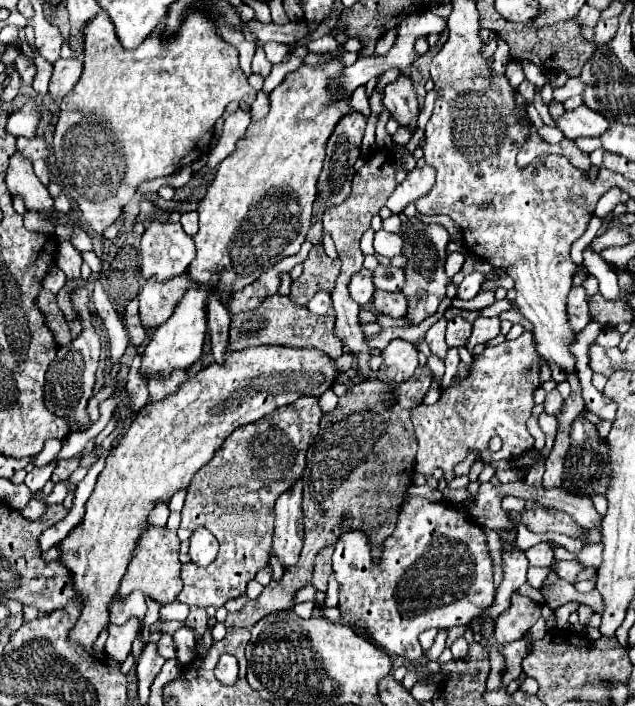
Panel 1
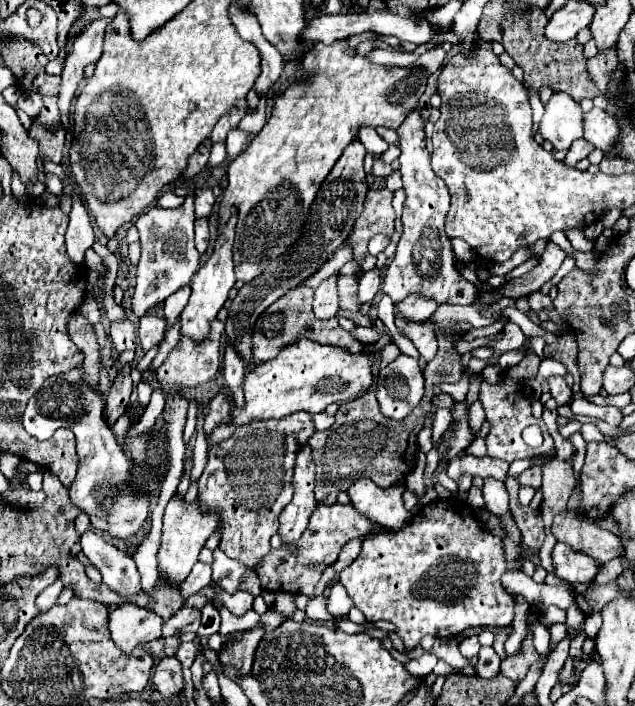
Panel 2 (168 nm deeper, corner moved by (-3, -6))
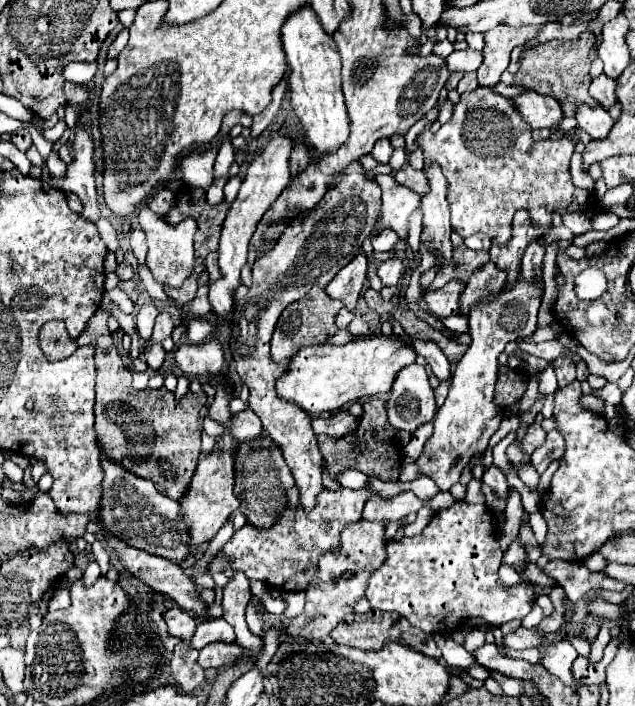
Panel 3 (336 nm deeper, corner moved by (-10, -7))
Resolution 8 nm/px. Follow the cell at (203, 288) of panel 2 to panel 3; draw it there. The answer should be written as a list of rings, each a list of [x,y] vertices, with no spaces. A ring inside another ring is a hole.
[[[273,131],[273,137],[265,145],[261,157],[257,157],[247,169],[247,177],[241,183],[239,195],[231,203],[227,217],[223,221],[223,229],[221,229],[221,239],[219,239],[221,279],[209,281],[211,315],[227,315],[233,309],[233,291],[241,285],[241,269],[247,263],[247,247],[249,247],[249,239],[255,231],[255,225],[259,223],[263,213],[271,207],[271,203],[277,199],[277,195],[285,189],[285,185],[291,179],[291,167],[289,167],[291,149],[293,149],[293,141],[287,135]]]

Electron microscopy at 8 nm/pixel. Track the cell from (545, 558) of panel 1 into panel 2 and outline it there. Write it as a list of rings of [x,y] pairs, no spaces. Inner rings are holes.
[[[558,542],[554,552],[554,566],[556,566],[556,576],[566,580],[568,584],[580,584],[580,582],[592,582],[598,574],[598,568],[602,566],[600,560],[594,560],[586,554],[574,552],[568,544]]]

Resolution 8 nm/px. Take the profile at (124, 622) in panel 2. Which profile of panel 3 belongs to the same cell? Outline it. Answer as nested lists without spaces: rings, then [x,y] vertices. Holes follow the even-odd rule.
[[[173,607],[173,609],[167,609],[163,617],[165,617],[165,623],[167,623],[167,633],[171,637],[179,637],[183,641],[189,641],[193,637],[197,623],[187,611]]]

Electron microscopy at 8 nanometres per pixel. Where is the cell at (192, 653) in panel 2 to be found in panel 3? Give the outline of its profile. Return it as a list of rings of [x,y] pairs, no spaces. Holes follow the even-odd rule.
[[[209,643],[199,651],[199,659],[197,665],[201,665],[203,669],[207,667],[227,667],[231,665],[237,657],[241,657],[243,651],[237,643]]]

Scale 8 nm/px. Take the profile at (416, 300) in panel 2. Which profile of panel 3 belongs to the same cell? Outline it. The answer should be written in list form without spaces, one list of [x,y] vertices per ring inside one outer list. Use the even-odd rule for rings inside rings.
[[[449,281],[441,289],[425,289],[423,301],[427,303],[429,311],[441,319],[451,317],[459,311],[459,295],[465,289],[465,283],[461,281]]]

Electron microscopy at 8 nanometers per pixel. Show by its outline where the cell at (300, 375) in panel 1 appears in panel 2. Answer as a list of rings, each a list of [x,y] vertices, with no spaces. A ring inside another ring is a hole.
[[[298,340],[296,344],[290,344],[280,352],[276,358],[258,364],[252,372],[246,374],[244,380],[244,394],[246,394],[246,406],[238,408],[234,400],[230,398],[232,404],[232,424],[222,424],[214,430],[208,440],[212,444],[218,444],[226,436],[232,436],[232,432],[240,424],[248,424],[250,420],[268,420],[268,418],[284,418],[294,412],[308,412],[308,414],[318,414],[322,412],[328,404],[336,402],[348,402],[366,392],[372,382],[372,352],[370,348],[364,348],[362,352],[348,352],[338,346],[324,346],[316,344],[312,340]]]

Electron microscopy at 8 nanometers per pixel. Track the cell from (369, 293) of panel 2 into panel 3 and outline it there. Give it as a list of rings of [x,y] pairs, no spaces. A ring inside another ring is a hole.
[[[397,257],[381,263],[379,269],[377,269],[381,283],[383,283],[383,285],[393,285],[393,287],[399,283],[401,271],[403,271],[403,263],[401,263],[401,259],[397,259]]]

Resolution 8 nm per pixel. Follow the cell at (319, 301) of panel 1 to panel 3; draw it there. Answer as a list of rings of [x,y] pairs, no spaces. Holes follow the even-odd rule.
[[[359,253],[335,275],[335,279],[325,287],[325,293],[329,293],[331,299],[341,301],[345,309],[353,311],[365,281],[365,273],[367,273],[367,259],[363,253]]]

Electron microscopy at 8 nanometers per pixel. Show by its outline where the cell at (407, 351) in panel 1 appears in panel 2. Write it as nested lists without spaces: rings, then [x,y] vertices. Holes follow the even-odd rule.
[[[400,356],[378,374],[378,402],[384,416],[404,420],[424,396],[424,376],[418,360]]]

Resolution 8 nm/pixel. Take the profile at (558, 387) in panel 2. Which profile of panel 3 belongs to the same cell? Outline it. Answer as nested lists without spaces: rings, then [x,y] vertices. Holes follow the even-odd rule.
[[[561,355],[553,361],[553,367],[555,367],[555,373],[557,373],[557,383],[559,383],[559,389],[567,387],[569,383],[575,381],[575,365],[569,357]]]

